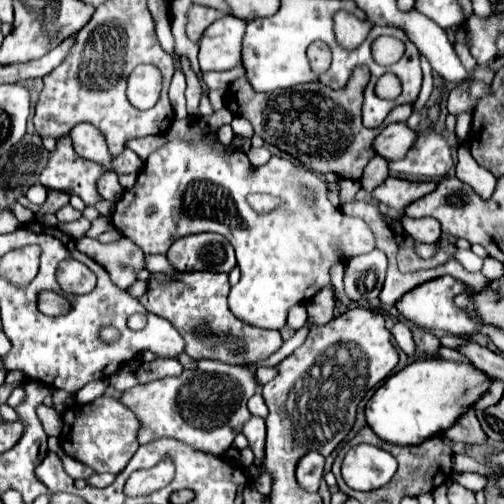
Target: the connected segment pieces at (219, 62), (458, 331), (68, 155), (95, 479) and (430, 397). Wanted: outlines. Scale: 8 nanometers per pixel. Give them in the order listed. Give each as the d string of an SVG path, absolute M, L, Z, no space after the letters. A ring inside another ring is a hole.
M223 16L215 20L199 40L199 66L207 70L229 70L241 62L241 40L245 34L245 20Z
M441 276L435 280L429 280L425 284L419 284L417 288L409 290L405 296L401 296L401 300L397 300L397 310L401 316L405 316L407 320L411 320L413 324L417 324L419 328L425 330L437 330L437 332L447 332L447 334L455 334L455 336L469 336L469 334L479 334L479 330L475 328L473 320L469 320L469 316L465 312L461 312L455 306L455 296L459 292L465 290L465 284L451 278L451 276Z
M67 136L65 140L61 138L57 142L57 150L51 154L39 182L51 190L77 194L87 206L95 206L103 200L97 192L97 180L103 174L105 168L101 168L101 164L77 156L71 146L71 138Z
M110 473L94 474L86 480L87 485L105 488L115 480L115 475Z
M421 360L391 374L365 406L371 430L389 444L417 446L431 436L447 432L457 418L481 398L489 388L489 376L471 364L449 360Z

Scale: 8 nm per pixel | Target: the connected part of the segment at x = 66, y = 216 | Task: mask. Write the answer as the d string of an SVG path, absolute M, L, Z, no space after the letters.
M71 204L63 206L59 212L57 212L57 220L59 222L73 222L73 220L79 220L83 214L79 210L75 210Z

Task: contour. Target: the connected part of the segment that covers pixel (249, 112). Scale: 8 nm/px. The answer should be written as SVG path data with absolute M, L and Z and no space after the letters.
M357 68L355 76L349 80L349 84L341 90L331 90L329 86L321 84L321 82L307 82L307 84L299 84L297 92L289 90L289 100L287 96L277 96L273 98L271 94L259 94L255 92L247 78L237 78L225 98L225 106L233 116L243 116L247 118L253 128L255 134L259 134L267 144L277 146L279 150L291 154L293 158L297 158L299 162L305 164L305 168L317 172L317 174L327 174L333 172L341 178L351 178L351 180L359 180L363 174L363 168L367 166L367 162L375 156L371 144L373 138L381 132L381 128L369 130L361 124L361 90L365 88L365 80L369 80L369 70L367 68Z

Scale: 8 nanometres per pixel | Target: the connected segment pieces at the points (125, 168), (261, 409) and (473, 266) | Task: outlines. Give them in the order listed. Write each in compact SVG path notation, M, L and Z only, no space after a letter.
M125 150L121 156L113 158L113 172L115 174L131 174L131 172L139 172L143 166L143 162L139 160L139 156L133 150Z
M257 392L257 394L249 400L249 412L251 412L253 416L267 416L267 406L265 406L265 402L263 402L261 392Z
M457 250L455 258L457 258L457 260L459 260L468 271L481 271L483 259L478 257L471 250Z

